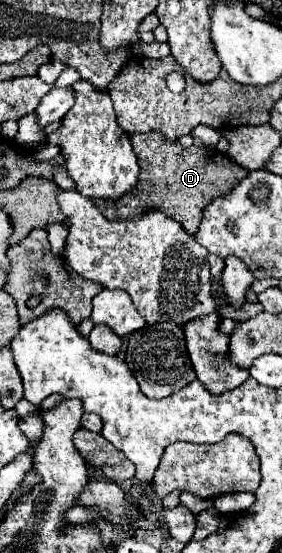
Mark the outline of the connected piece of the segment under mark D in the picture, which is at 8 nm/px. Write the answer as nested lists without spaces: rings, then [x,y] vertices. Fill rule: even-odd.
[[[132,134],[130,136],[134,154],[138,156],[138,164],[142,168],[136,188],[126,194],[124,198],[110,202],[110,200],[94,200],[98,210],[110,222],[126,222],[134,220],[144,212],[160,210],[166,216],[174,218],[182,224],[182,228],[196,236],[198,226],[202,222],[204,208],[218,196],[230,194],[234,186],[248,174],[246,168],[238,166],[226,154],[220,154],[214,148],[182,148],[180,142],[166,142],[160,134]]]

